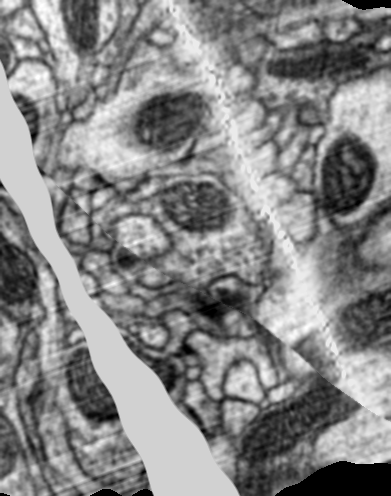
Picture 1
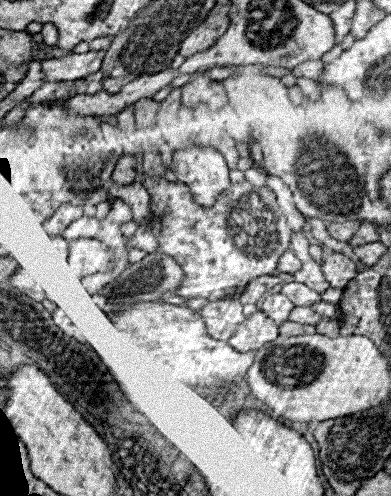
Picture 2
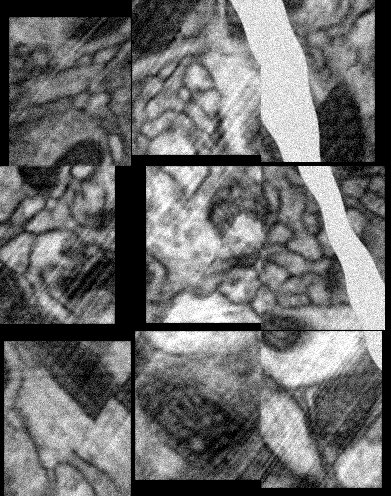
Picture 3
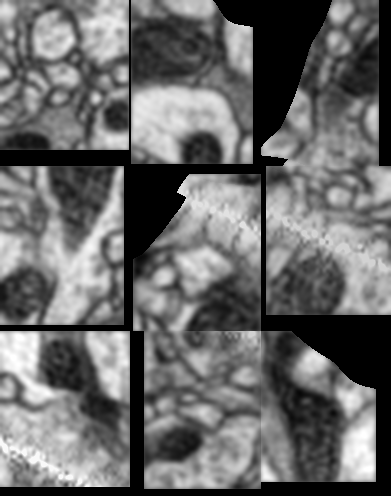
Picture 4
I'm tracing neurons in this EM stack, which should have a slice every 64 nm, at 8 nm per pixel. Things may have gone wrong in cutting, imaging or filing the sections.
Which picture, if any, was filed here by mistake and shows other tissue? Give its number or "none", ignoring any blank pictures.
none

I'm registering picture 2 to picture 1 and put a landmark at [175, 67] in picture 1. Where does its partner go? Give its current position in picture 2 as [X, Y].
[385, 180]

